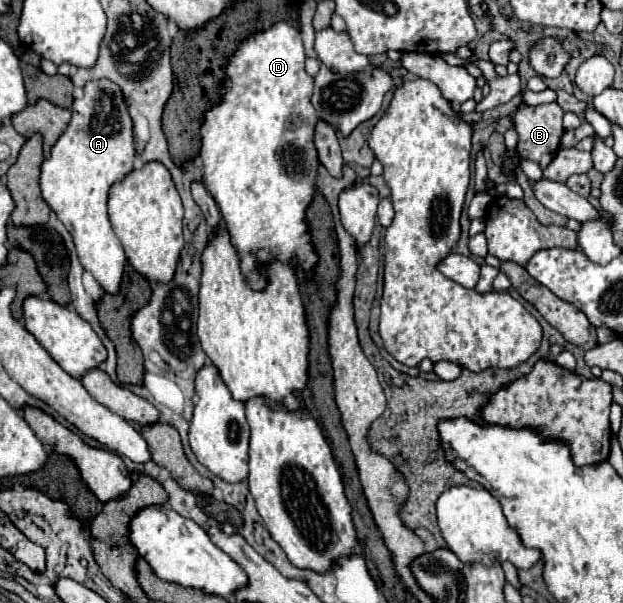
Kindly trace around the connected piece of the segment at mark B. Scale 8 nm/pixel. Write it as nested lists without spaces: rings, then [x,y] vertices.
[[[521,102],[517,112],[513,114],[513,122],[515,122],[515,128],[519,132],[519,142],[517,142],[515,150],[507,150],[503,154],[503,172],[511,180],[515,178],[515,170],[521,166],[521,160],[533,160],[541,166],[541,170],[545,170],[551,164],[551,160],[555,158],[555,154],[561,146],[561,138],[565,134],[563,108],[557,102],[541,104],[541,106],[529,106],[529,104]]]

